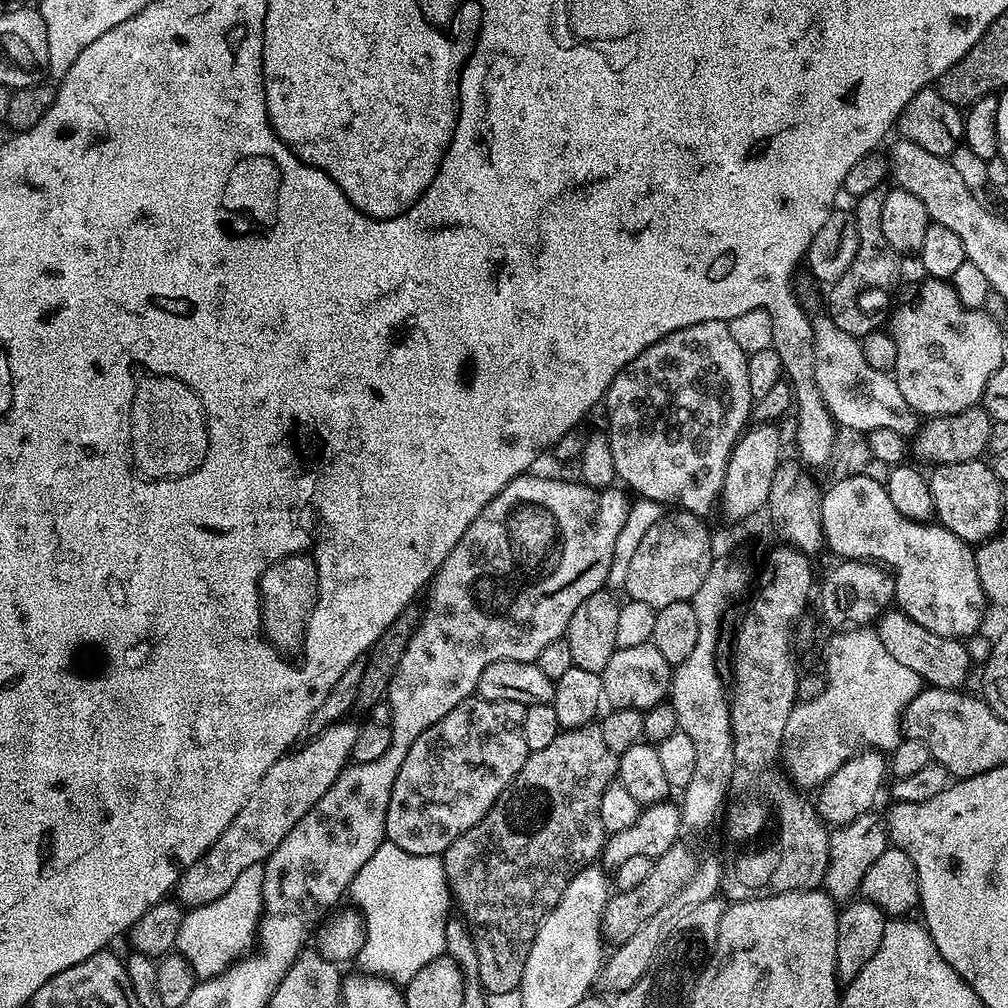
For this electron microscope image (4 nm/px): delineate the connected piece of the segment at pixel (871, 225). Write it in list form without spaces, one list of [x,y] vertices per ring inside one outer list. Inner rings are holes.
[[[881,186],[870,190],[870,194],[862,194],[855,201],[854,213],[858,228],[858,248],[850,268],[838,281],[834,281],[827,289],[828,308],[826,314],[838,326],[838,330],[846,330],[846,334],[857,338],[877,331],[876,320],[860,305],[860,299],[875,288],[892,288],[900,280],[901,253],[886,242],[886,234],[882,231],[882,205],[886,202],[888,188]]]

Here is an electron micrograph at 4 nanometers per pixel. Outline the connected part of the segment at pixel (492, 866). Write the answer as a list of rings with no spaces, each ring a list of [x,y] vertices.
[[[593,722],[584,724],[581,728],[561,730],[558,738],[554,738],[554,742],[550,742],[550,746],[546,746],[546,750],[528,753],[526,762],[522,762],[522,770],[518,770],[518,774],[510,782],[510,786],[506,786],[506,790],[502,790],[502,794],[496,799],[494,806],[490,806],[488,813],[477,824],[470,826],[470,830],[466,830],[466,834],[454,838],[454,842],[450,842],[450,846],[443,852],[442,859],[448,890],[455,907],[456,904],[460,907],[461,913],[459,912],[459,915],[468,931],[472,933],[472,941],[478,950],[478,979],[480,987],[484,989],[485,993],[492,996],[504,996],[507,992],[514,992],[519,989],[522,982],[522,970],[526,966],[526,958],[530,954],[530,946],[534,942],[540,923],[544,921],[548,911],[560,901],[566,886],[574,879],[577,872],[581,868],[589,867],[595,861],[592,859],[595,856],[597,859],[603,853],[606,833],[598,810],[602,803],[602,794],[606,794],[606,786],[613,784],[617,776],[617,753],[612,752],[610,746],[606,746],[599,723]]]

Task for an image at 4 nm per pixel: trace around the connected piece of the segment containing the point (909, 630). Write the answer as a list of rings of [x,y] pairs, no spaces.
[[[899,610],[885,611],[879,617],[878,635],[882,646],[891,654],[900,665],[914,670],[914,674],[920,676],[925,685],[934,688],[954,688],[959,689],[960,684],[968,676],[970,661],[968,658],[968,648],[959,639],[951,640],[945,636],[934,634],[926,630],[926,626],[918,626],[914,618],[910,618],[905,612]]]

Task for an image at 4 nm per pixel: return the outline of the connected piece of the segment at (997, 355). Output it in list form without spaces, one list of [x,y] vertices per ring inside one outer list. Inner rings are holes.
[[[925,279],[925,284],[916,292],[909,304],[904,304],[892,316],[890,335],[896,347],[894,375],[902,398],[924,418],[958,414],[967,408],[975,408],[983,401],[986,382],[990,374],[1005,364],[1004,332],[1000,324],[988,312],[967,308],[960,296],[946,280]]]

